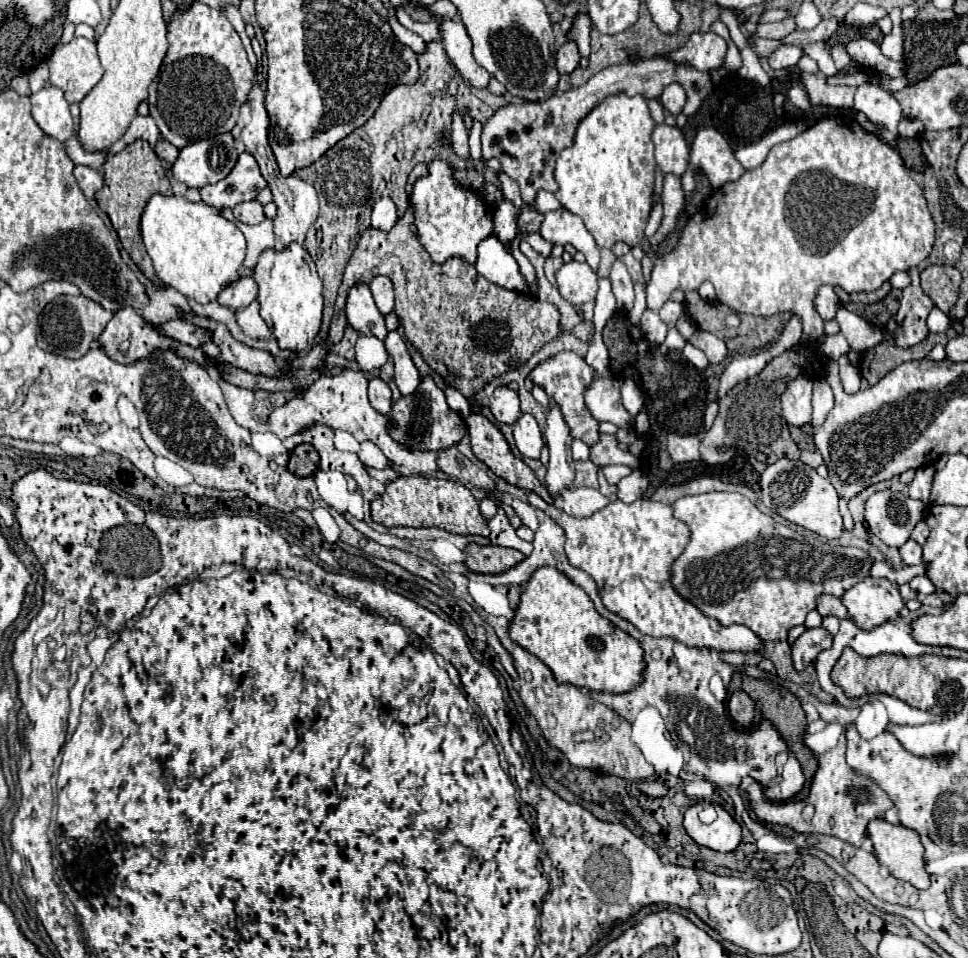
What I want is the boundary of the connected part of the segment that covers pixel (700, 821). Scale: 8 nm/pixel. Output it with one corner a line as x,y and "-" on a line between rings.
697,802
684,814
688,836
710,850
732,852
740,844
740,824
722,808
707,802

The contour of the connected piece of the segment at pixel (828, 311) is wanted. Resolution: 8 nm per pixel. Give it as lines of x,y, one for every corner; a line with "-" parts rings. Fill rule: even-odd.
822,286
816,296
816,308
824,320
832,320
840,308
840,300
832,286

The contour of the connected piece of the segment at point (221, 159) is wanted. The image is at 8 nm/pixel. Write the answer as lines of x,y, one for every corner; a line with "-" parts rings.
220,134
208,140
200,140
194,144
188,144
180,150
176,162
172,164
172,178
182,182
188,188
202,188
204,184
216,184
218,180
226,178
230,174
230,170
234,168
238,160
238,152
234,146
234,138
232,134

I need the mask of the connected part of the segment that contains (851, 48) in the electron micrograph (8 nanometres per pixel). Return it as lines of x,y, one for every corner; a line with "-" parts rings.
860,38
860,40
852,40
848,44
844,44
848,56
858,62
860,66
866,66
866,68
874,68
878,72
886,72
890,74
892,78
898,78
902,76
906,70
904,70
904,62
898,62
898,60
892,60
892,58
886,58
878,44
872,42
872,40
866,40
866,38

